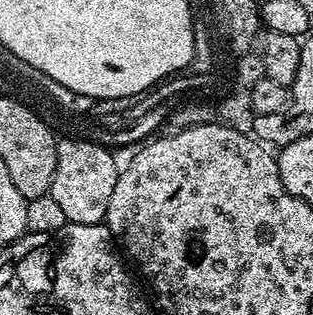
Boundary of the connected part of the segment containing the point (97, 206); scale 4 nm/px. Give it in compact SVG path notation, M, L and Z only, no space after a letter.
M66 143L60 148L49 195L57 206L61 206L68 224L102 224L106 221L109 197L113 195L113 186L117 186L121 171L108 148L103 144L94 148L75 143Z

